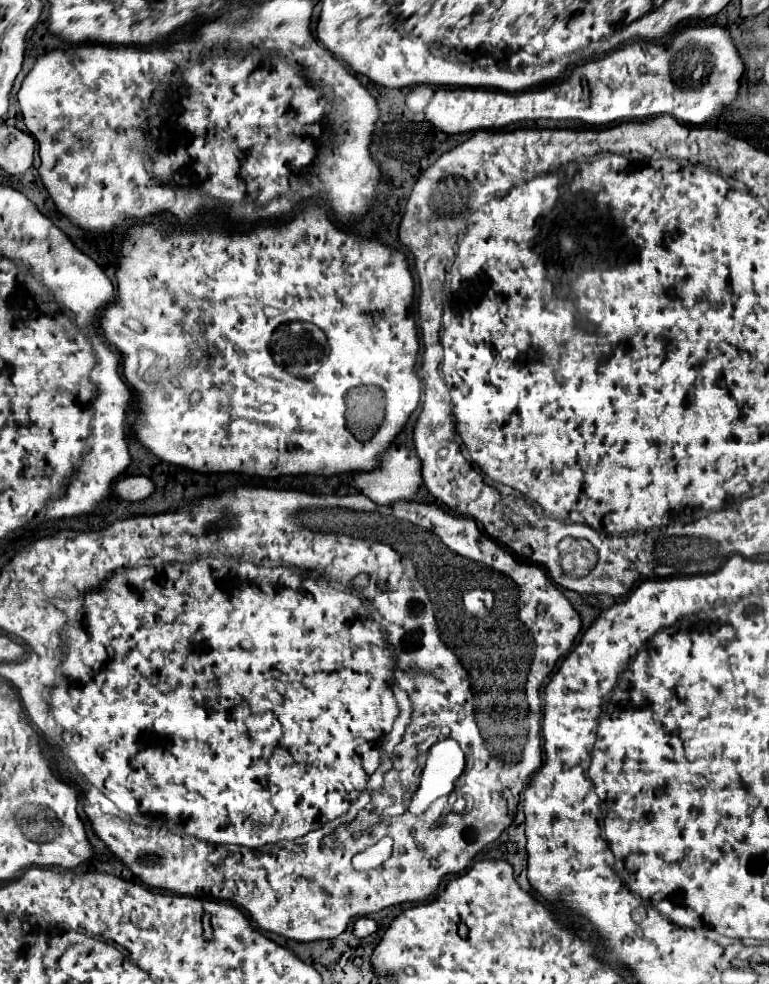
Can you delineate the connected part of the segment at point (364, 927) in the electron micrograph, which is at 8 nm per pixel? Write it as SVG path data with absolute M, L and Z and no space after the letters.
M366 916L356 918L352 932L354 932L354 936L358 936L358 938L366 938L366 936L370 936L370 934L376 932L376 922L370 920L370 918L366 918Z

